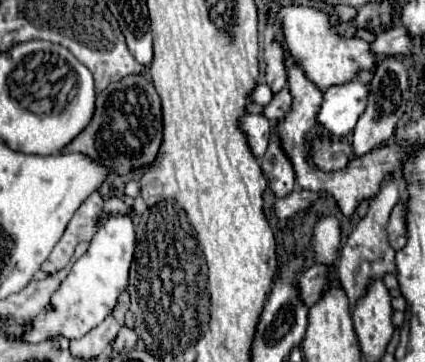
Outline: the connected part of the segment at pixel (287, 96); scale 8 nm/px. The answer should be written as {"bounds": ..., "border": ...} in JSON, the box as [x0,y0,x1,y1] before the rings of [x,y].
{"bounds":[263,89,293,123],"border":[[[283,89],[279,95],[273,95],[273,101],[265,107],[263,115],[275,123],[279,119],[283,119],[289,111],[291,111],[291,103],[293,103],[293,95],[289,93],[289,89]]]}

